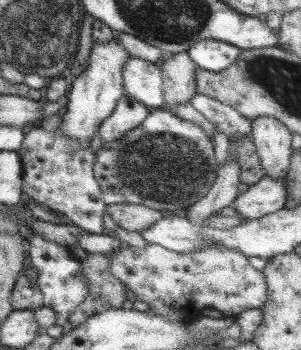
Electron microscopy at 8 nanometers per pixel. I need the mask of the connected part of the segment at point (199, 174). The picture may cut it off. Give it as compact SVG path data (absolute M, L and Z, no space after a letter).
M166 108L153 109L138 128L124 133L117 140L102 143L95 152L94 174L102 186L103 200L107 205L134 203L167 215L184 214L189 207L202 200L214 185L216 171L214 142L204 133L203 126L176 117Z

